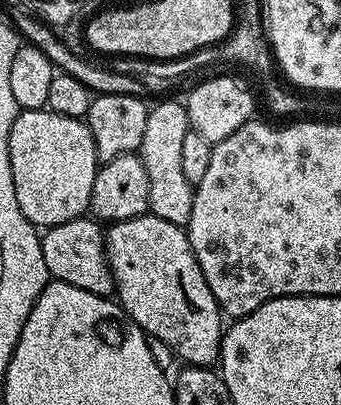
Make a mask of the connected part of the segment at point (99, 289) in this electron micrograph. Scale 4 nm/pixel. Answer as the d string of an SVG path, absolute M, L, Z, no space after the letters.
M88 215L49 228L40 239L49 278L74 283L74 287L82 287L82 291L90 291L99 297L112 297L112 269L108 266L108 254L104 252L104 234L101 222Z

